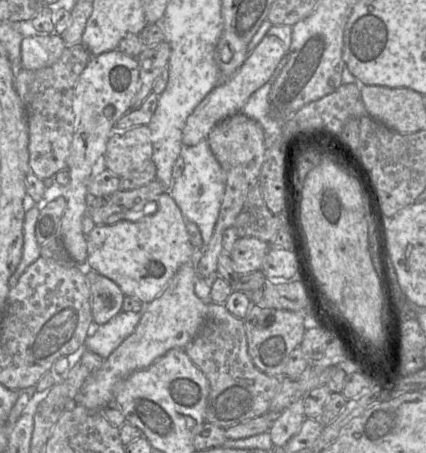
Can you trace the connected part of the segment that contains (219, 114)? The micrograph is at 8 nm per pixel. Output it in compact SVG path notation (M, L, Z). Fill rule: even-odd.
M272 25L255 49L248 53L238 71L227 81L220 82L197 105L186 120L182 131L183 146L195 146L205 140L209 132L223 120L241 112L250 96L262 87L286 56L291 45L292 26Z

